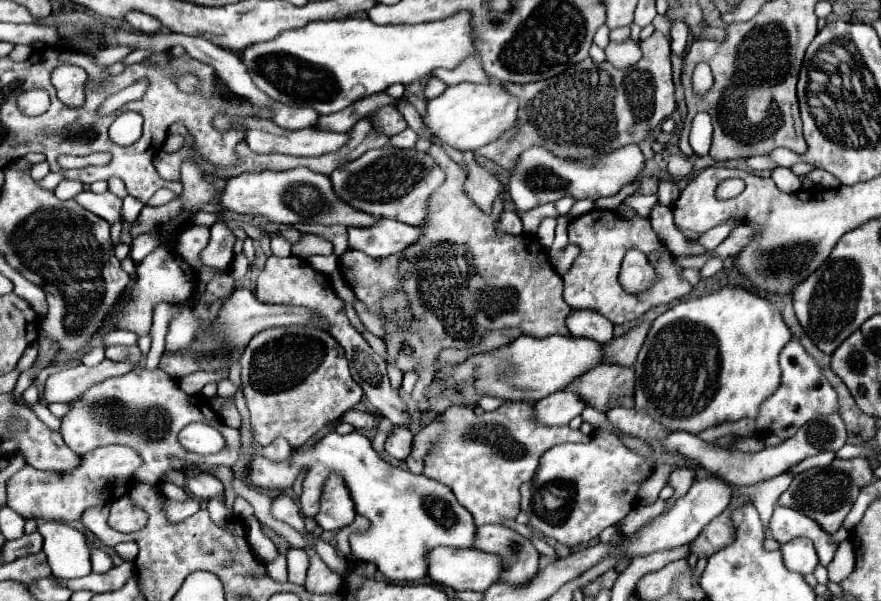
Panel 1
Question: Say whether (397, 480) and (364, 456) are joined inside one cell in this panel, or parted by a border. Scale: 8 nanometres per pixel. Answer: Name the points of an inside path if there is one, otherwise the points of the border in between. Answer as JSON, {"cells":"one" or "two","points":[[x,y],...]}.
{"cells":"one","points":[[379,471]]}

